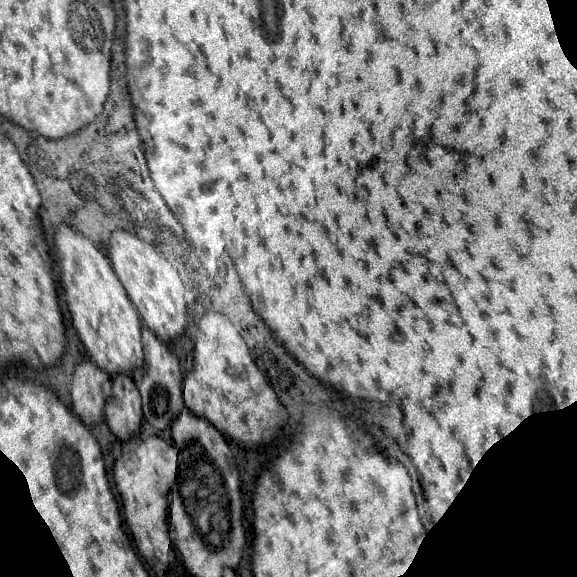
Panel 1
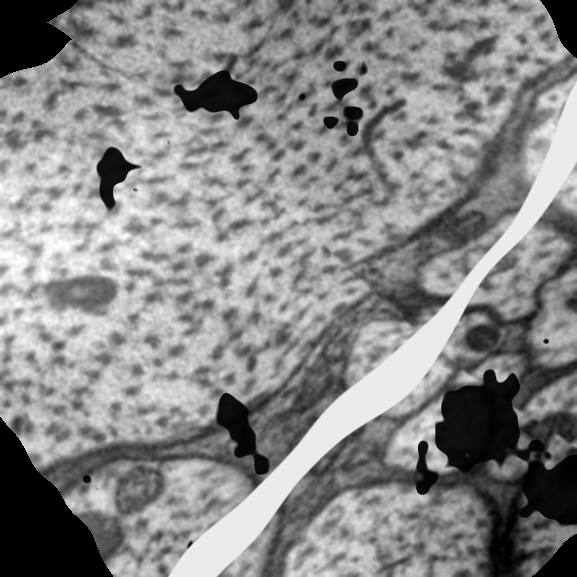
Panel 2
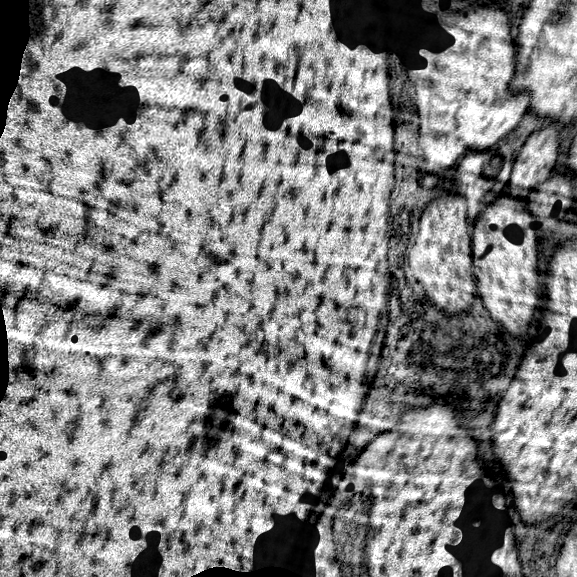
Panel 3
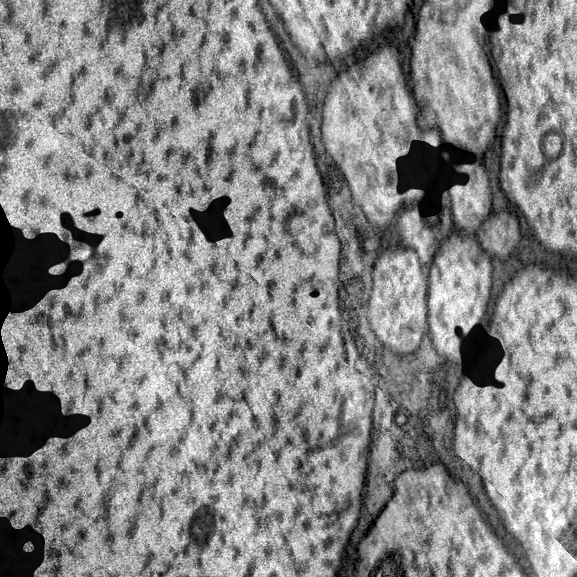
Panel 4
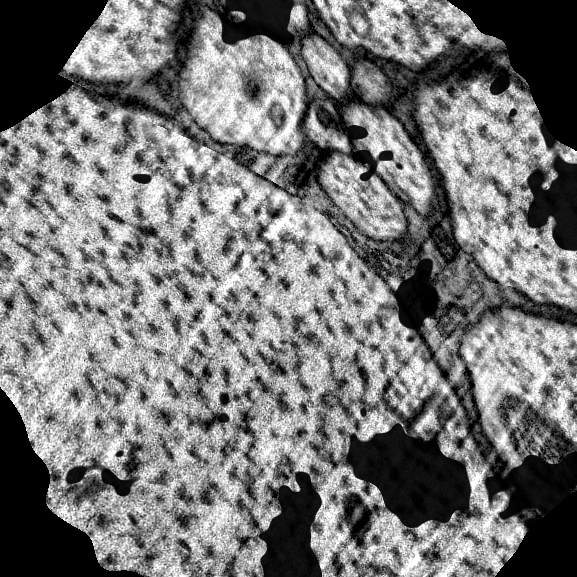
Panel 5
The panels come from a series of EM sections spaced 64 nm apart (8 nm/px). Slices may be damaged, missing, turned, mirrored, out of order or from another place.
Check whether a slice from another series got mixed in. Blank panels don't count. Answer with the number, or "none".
none

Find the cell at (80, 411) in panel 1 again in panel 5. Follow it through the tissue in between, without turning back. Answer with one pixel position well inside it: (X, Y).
(370, 83)

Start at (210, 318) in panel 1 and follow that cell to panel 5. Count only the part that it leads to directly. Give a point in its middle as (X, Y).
(222, 68)

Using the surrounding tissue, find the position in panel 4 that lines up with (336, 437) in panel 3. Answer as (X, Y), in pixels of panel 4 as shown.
(348, 513)

